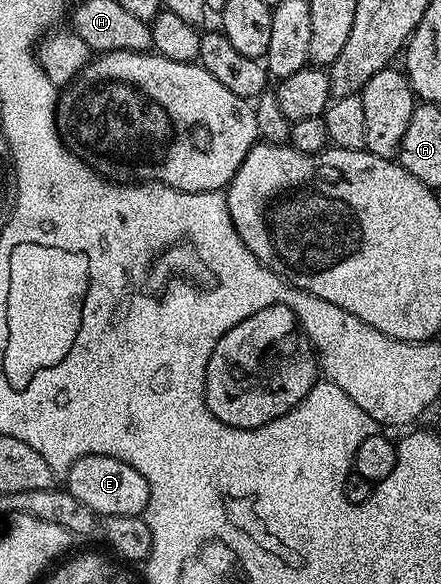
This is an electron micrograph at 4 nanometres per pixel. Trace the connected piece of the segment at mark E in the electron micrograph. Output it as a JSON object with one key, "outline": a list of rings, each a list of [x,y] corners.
{"outline":[[[91,454],[79,458],[69,471],[64,473],[63,480],[65,480],[64,487],[71,494],[75,494],[75,498],[79,498],[83,506],[87,506],[101,518],[141,516],[149,501],[147,478],[143,478],[143,474],[135,470],[135,466],[127,466],[127,462],[119,458],[111,458],[103,454]]]}

